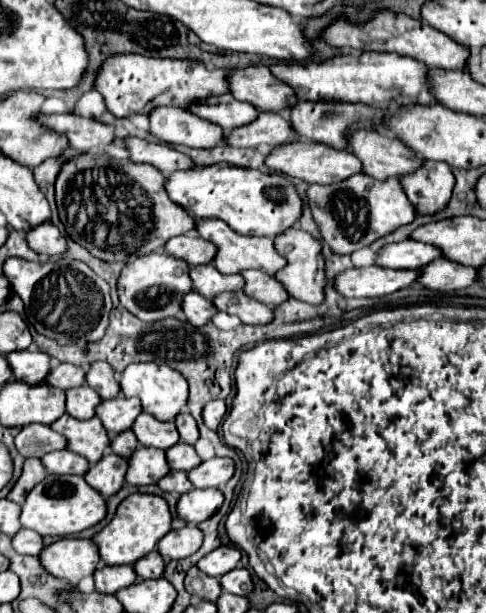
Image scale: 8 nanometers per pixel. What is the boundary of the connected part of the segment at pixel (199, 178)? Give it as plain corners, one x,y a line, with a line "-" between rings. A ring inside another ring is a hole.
230,164
192,166
170,174
164,182
166,194
194,218
220,218
234,232
250,236
276,236
292,226
302,212
302,200
292,182
280,174
264,174
260,170
238,168

